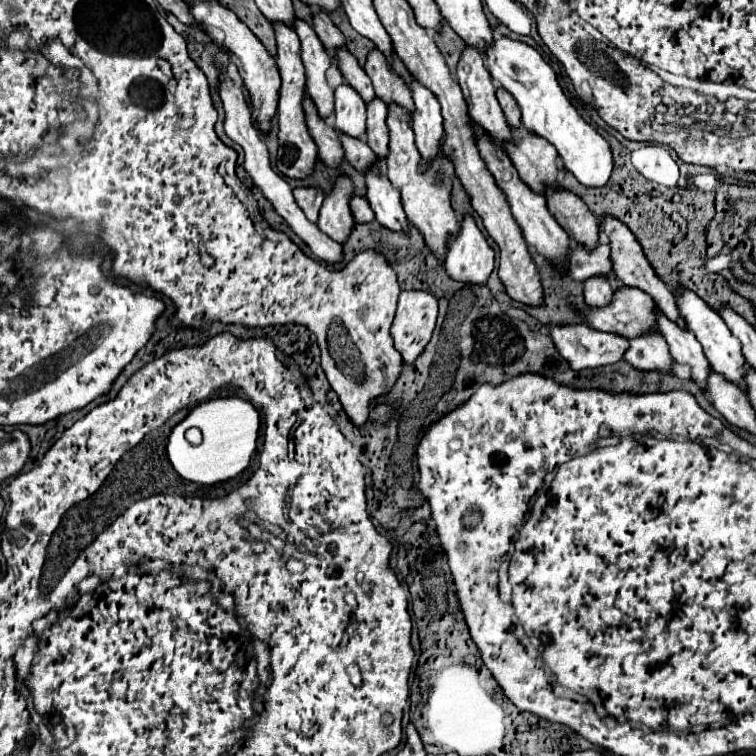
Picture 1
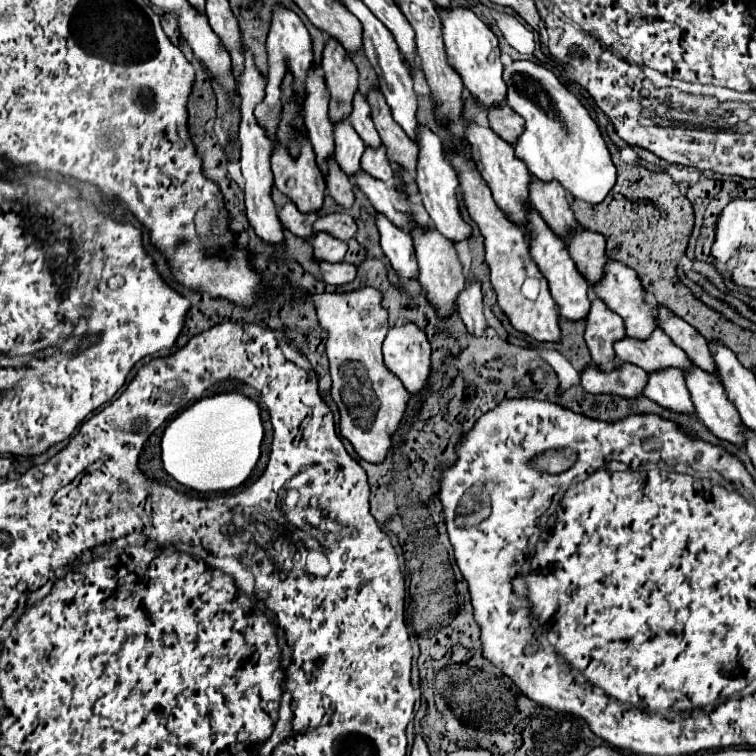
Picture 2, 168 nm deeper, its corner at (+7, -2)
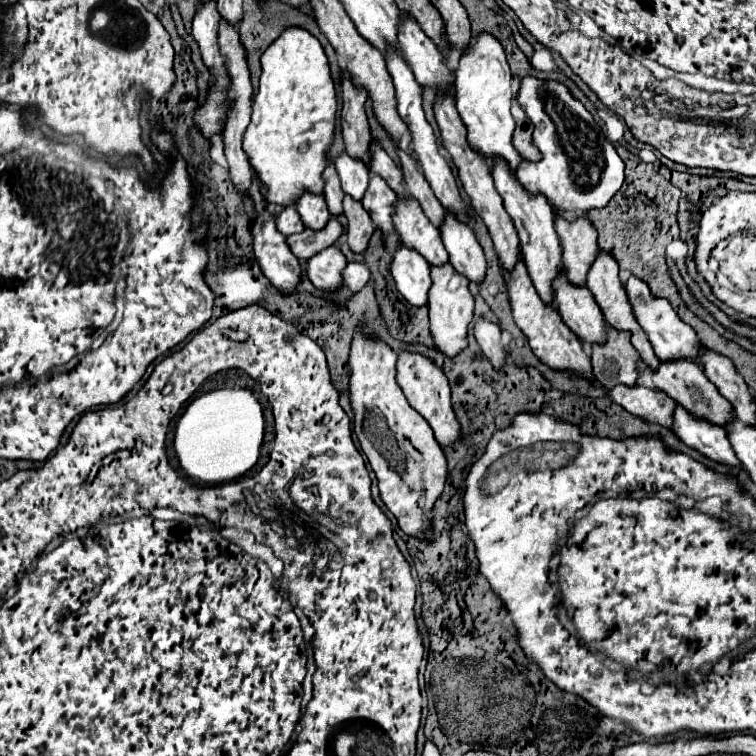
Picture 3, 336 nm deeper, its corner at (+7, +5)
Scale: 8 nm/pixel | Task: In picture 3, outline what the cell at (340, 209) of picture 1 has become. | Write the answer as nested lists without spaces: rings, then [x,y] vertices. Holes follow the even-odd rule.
[[[327,247],[323,253],[311,257],[307,265],[307,277],[319,291],[333,293],[343,287],[343,269],[347,259],[339,251],[339,247]]]

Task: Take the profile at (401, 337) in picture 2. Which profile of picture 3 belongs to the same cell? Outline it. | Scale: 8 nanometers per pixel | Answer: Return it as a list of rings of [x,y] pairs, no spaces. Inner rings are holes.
[[[399,353],[397,359],[397,381],[409,401],[409,405],[429,423],[429,427],[435,433],[437,443],[441,445],[441,449],[449,449],[453,447],[457,441],[463,439],[461,433],[461,425],[455,417],[455,411],[451,407],[451,389],[447,383],[447,377],[443,375],[443,371],[433,365],[433,361],[429,361],[423,355],[415,355],[415,353]]]

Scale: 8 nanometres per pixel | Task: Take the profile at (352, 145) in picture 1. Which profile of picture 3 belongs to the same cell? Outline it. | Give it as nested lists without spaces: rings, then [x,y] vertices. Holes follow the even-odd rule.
[[[413,197],[407,201],[397,201],[393,221],[403,245],[423,255],[429,265],[439,267],[449,261],[439,229],[427,221],[425,213],[419,209],[419,203]]]

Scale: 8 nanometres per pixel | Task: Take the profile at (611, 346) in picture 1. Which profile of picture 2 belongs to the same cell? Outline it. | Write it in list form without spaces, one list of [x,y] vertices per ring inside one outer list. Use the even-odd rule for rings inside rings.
[[[623,362],[619,368],[605,372],[597,364],[587,366],[581,374],[581,386],[591,394],[617,394],[623,398],[635,398],[635,394],[641,394],[643,380],[647,378],[647,372],[641,370],[635,364]]]

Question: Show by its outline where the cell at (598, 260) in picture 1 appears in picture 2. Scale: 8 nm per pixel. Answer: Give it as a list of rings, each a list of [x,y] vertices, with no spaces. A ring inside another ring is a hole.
[[[609,260],[605,264],[605,272],[603,272],[601,280],[595,284],[589,284],[589,290],[595,292],[607,304],[607,308],[611,308],[613,312],[617,312],[623,318],[625,328],[627,328],[627,336],[635,336],[635,338],[643,340],[643,336],[649,336],[649,332],[653,332],[653,328],[657,328],[655,306],[647,304],[643,300],[645,292],[643,292],[643,286],[639,284],[639,278],[625,264],[621,264],[617,260]]]

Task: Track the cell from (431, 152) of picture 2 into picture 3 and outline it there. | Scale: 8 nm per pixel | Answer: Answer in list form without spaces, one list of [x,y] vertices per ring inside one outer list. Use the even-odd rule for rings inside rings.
[[[447,211],[441,237],[445,249],[449,251],[449,263],[455,267],[455,271],[465,275],[469,279],[469,285],[481,285],[485,281],[487,263],[483,249],[475,239],[475,233]]]

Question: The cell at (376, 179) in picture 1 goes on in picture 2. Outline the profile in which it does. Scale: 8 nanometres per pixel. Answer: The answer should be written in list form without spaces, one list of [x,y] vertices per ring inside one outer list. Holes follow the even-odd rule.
[[[375,212],[375,224],[381,234],[381,248],[389,258],[393,270],[399,272],[401,278],[417,276],[417,260],[413,250],[413,238],[407,230],[395,226],[385,214]]]

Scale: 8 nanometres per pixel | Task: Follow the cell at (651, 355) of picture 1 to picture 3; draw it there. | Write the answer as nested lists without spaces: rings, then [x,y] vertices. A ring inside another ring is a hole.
[[[679,405],[673,415],[673,431],[687,447],[699,451],[703,457],[729,467],[743,467],[723,429],[715,429],[707,425],[707,421],[695,421],[695,417],[683,413]]]

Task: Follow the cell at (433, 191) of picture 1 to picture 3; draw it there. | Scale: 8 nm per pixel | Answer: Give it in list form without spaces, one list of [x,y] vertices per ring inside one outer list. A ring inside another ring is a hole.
[[[451,265],[443,267],[431,267],[431,293],[429,293],[429,319],[431,319],[431,333],[435,339],[435,345],[441,353],[447,357],[457,357],[463,349],[467,349],[467,329],[473,321],[473,305],[475,299],[469,293],[469,281],[451,269]]]

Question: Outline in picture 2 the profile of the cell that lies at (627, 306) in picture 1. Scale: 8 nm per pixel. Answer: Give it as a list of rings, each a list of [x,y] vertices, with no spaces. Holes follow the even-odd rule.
[[[655,328],[645,340],[631,336],[615,340],[613,350],[619,360],[631,360],[631,364],[641,366],[645,372],[651,372],[651,368],[667,366],[683,368],[683,364],[687,364],[687,354],[675,346],[661,328]]]

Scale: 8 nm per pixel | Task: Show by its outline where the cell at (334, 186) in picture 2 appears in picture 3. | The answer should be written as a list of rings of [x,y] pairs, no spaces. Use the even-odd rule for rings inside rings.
[[[345,195],[343,207],[347,217],[347,243],[353,253],[363,253],[369,245],[375,225],[359,201],[353,201],[351,197]]]

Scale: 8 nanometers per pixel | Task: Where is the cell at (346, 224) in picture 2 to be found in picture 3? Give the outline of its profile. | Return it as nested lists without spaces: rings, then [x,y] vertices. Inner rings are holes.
[[[331,217],[329,223],[325,225],[325,229],[321,229],[319,233],[305,229],[303,233],[287,237],[287,245],[297,255],[297,259],[309,261],[319,251],[331,247],[339,239],[339,235],[341,235],[341,223],[335,217]]]

